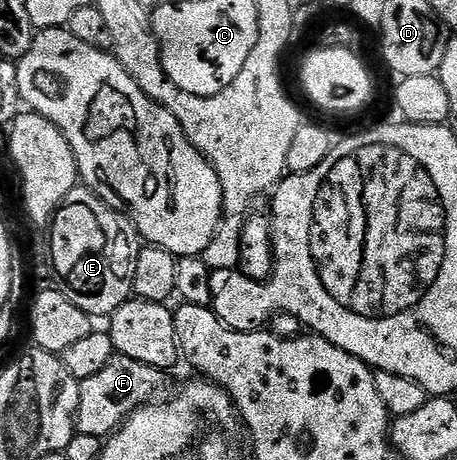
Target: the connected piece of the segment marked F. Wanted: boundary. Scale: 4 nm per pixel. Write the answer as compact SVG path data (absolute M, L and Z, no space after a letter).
M115 354L114 359L108 361L108 365L104 365L104 369L100 369L100 373L96 373L96 377L88 377L80 382L80 405L76 409L74 418L77 434L100 437L103 440L113 435L126 422L127 415L151 402L150 391L156 390L161 385L162 379L163 376L152 365L144 365L144 361L132 361L132 357Z

